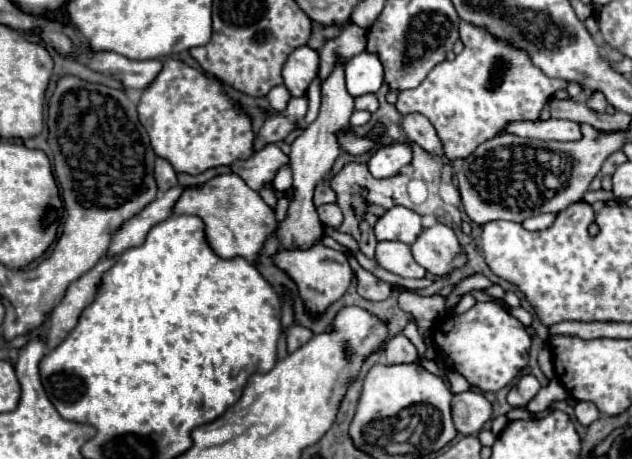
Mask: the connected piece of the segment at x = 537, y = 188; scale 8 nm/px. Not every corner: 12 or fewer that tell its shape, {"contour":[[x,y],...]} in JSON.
{"contour":[[611,132],[497,134],[457,168],[481,226],[583,200]]}

